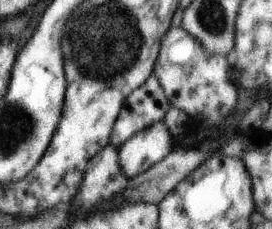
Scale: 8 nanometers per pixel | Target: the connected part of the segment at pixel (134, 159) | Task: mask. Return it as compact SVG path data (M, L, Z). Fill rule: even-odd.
M155 122L118 146L121 174L125 178L133 178L141 171L147 171L149 166L159 163L172 149L167 128L163 122Z

